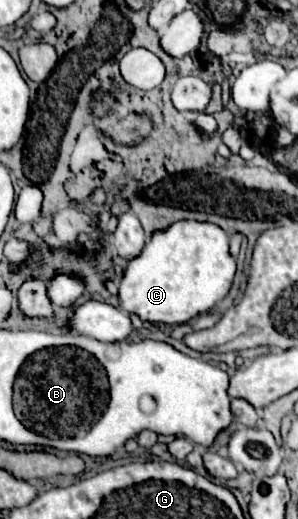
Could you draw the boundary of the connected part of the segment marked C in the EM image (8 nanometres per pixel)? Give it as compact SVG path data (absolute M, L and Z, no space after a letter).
M178 221L168 231L156 233L146 243L140 257L128 263L120 281L120 303L142 321L166 325L186 323L200 313L208 313L230 291L236 261L228 251L228 235L212 223Z

